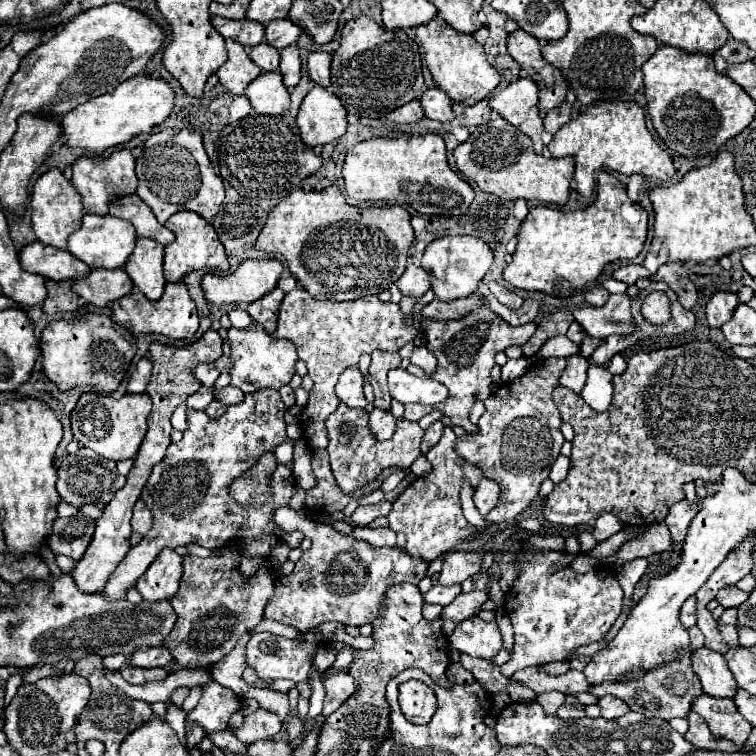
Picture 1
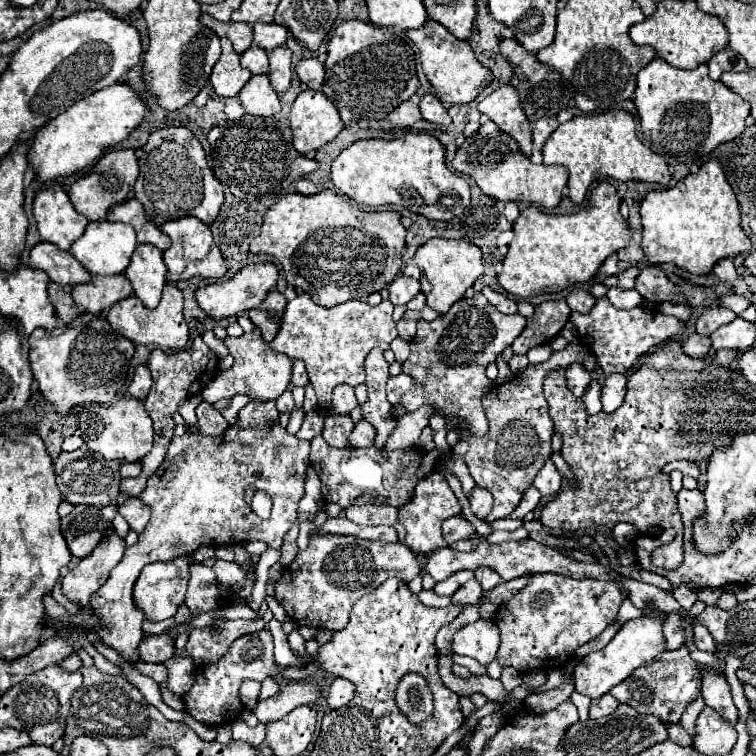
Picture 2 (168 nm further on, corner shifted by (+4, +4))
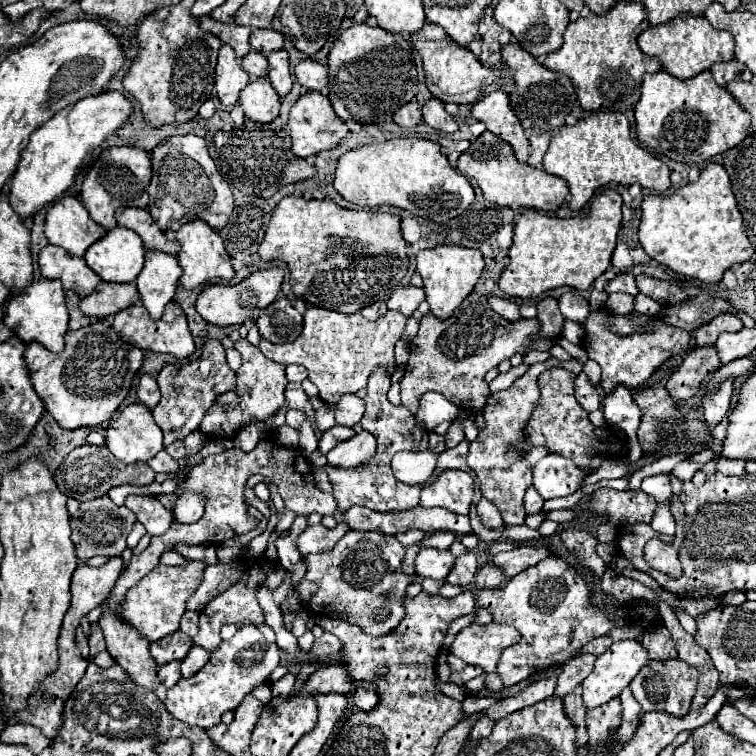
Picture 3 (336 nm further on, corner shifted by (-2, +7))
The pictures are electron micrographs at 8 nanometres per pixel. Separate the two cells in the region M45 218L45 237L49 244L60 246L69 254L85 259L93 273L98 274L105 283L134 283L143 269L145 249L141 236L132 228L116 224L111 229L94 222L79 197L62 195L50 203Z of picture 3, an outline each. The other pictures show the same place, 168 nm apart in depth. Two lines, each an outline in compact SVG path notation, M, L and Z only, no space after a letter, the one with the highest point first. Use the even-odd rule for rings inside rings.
M62 195L50 203L45 218L45 237L49 244L60 246L77 257L107 233L107 228L94 222L79 197Z
M116 224L82 258L105 283L134 283L143 269L145 249L137 232Z

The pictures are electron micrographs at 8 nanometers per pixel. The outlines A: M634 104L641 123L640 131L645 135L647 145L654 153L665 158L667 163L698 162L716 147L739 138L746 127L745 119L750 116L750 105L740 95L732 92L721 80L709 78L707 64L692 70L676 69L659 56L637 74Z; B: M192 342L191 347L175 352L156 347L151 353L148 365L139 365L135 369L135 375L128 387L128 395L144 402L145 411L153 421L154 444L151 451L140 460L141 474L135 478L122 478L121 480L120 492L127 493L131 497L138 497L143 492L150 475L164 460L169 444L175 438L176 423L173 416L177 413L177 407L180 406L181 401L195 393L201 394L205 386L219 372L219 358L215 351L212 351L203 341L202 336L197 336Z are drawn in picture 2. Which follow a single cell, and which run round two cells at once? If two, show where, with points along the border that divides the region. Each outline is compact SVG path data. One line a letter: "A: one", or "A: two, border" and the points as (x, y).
A: one
B: two, border (148, 365), (152, 384), (143, 399), (144, 401)

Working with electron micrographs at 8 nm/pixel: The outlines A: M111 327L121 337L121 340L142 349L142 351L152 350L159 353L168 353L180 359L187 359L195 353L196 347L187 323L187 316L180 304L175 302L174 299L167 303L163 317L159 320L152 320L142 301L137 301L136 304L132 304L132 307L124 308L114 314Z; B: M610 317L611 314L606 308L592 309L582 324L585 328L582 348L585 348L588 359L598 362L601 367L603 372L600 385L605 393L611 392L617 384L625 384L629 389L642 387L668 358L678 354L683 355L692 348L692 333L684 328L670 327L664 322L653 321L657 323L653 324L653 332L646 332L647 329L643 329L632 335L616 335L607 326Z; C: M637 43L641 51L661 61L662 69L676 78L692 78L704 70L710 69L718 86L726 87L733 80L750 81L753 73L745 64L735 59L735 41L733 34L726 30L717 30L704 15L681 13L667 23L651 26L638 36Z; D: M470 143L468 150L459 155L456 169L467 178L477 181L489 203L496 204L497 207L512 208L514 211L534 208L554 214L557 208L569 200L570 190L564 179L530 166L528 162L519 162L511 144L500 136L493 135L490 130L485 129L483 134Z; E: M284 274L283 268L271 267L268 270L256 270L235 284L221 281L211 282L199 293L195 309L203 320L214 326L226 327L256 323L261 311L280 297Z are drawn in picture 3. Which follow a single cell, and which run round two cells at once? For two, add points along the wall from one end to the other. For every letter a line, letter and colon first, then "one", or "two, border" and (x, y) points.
A: one
B: one
C: two, border (733, 56), (731, 59), (716, 61), (709, 68)
D: one
E: one

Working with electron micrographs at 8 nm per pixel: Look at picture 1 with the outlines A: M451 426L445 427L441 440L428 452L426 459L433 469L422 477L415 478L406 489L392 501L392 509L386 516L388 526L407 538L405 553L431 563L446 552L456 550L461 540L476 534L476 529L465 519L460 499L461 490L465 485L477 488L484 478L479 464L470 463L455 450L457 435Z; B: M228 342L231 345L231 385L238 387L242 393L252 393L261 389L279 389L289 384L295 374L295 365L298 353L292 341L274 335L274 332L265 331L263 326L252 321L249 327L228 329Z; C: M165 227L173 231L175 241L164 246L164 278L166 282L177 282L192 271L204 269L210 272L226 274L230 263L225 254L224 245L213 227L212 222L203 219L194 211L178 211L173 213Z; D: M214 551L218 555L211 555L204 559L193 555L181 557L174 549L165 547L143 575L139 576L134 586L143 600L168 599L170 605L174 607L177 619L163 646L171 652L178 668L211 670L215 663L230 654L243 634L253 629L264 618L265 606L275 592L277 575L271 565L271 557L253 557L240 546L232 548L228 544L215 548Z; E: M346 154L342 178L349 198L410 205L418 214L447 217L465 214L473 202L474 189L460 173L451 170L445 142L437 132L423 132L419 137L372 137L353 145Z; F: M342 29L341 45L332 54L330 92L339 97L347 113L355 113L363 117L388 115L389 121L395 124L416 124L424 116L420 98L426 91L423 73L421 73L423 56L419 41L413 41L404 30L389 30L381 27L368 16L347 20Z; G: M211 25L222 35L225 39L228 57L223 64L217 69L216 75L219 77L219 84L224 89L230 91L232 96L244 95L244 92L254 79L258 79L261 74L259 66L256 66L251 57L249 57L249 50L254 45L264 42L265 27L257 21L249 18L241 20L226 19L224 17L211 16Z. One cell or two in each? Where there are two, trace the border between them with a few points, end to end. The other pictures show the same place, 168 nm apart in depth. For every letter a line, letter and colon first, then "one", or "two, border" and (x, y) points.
A: one
B: one
C: one
D: two, border (182, 557), (182, 573), (178, 582), (178, 588), (170, 600)
E: one
F: two, border (419, 99), (413, 98), (397, 106), (387, 114)
G: two, border (225, 39), (233, 37), (238, 42), (250, 47)

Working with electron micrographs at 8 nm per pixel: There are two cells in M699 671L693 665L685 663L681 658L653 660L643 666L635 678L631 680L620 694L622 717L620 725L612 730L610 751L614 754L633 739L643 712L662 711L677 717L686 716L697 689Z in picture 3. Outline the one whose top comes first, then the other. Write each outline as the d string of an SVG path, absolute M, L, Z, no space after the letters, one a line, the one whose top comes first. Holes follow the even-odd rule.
M681 658L653 660L643 666L635 678L628 684L632 696L642 706L643 712L662 711L677 717L686 716L697 689L699 671Z
M625 687L620 694L622 703L622 717L620 725L612 730L612 739L610 743L610 751L614 754L620 751L625 744L633 739L639 723L641 722L642 706L632 696L632 692Z

